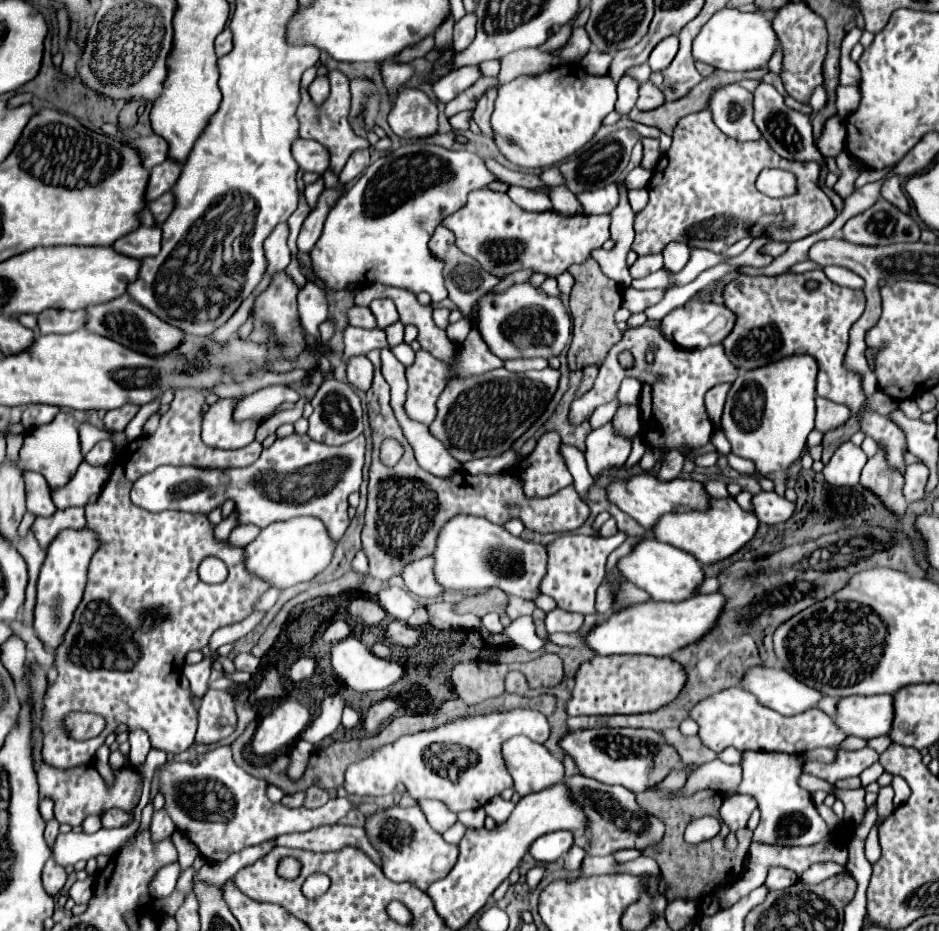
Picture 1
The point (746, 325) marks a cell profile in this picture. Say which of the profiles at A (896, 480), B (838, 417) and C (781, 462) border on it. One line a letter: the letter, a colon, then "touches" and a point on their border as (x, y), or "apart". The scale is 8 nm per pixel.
A: touches (889, 464)
B: touches (837, 402)
C: touches (786, 358)

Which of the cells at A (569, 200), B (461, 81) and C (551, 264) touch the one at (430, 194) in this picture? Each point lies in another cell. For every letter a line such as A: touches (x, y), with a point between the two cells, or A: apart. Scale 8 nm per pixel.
A: apart
B: apart
C: touches (465, 203)

